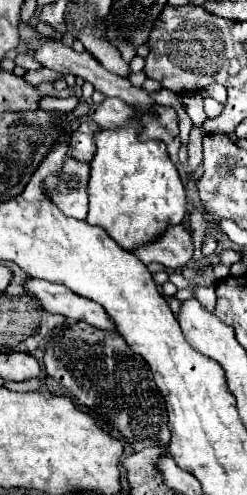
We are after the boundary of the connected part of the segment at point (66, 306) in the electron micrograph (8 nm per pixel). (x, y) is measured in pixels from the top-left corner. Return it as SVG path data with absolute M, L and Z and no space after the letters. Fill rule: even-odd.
M26 278L24 288L30 294L34 294L40 300L40 304L44 306L44 310L50 314L62 314L72 320L84 320L84 322L104 328L104 330L114 328L110 316L104 314L104 308L100 304L74 294L72 290L64 288L62 284Z

